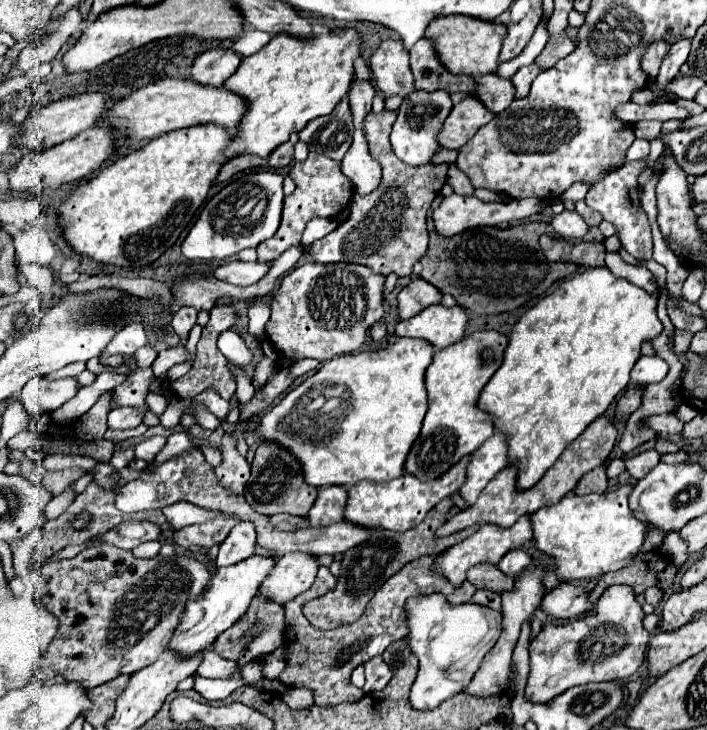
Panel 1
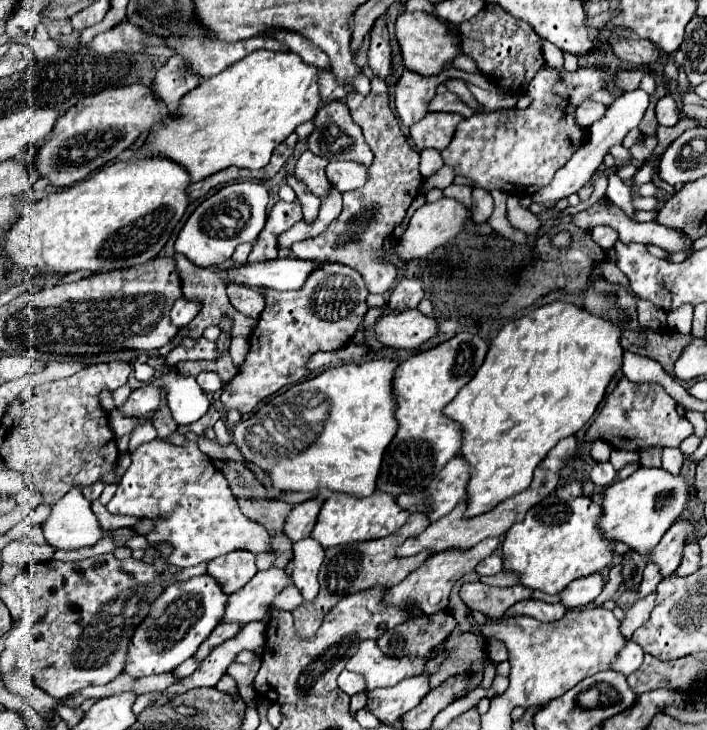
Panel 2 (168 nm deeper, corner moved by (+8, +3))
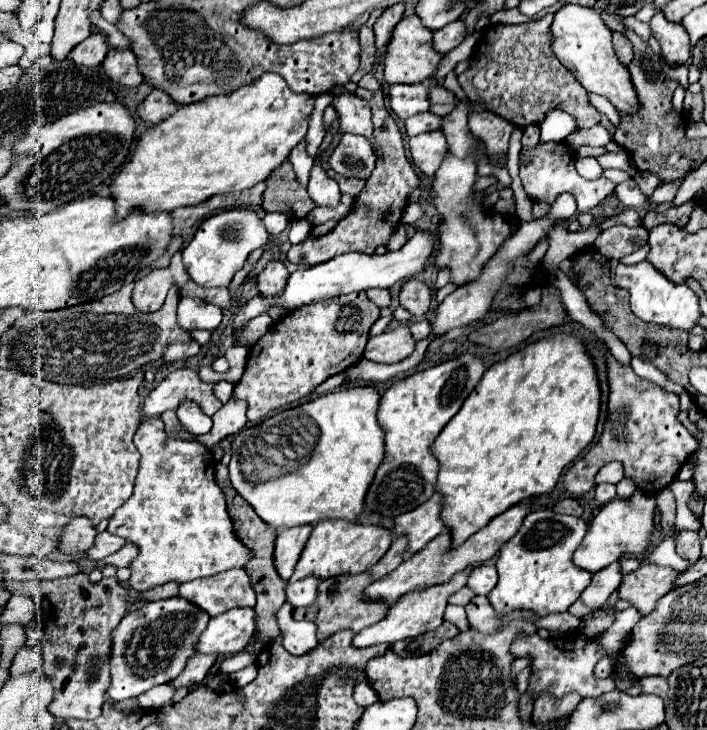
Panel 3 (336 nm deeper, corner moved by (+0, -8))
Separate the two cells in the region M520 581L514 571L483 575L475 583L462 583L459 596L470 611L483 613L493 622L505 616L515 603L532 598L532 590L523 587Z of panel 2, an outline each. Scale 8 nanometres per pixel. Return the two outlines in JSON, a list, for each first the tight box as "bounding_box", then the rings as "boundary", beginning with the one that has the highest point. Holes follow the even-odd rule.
[{"bounding_box":[478,570,521,587],"boundary":[[[504,570],[490,576],[483,575],[478,581],[486,583],[486,585],[494,585],[496,587],[513,587],[514,585],[520,584],[521,580],[518,573],[515,573],[514,571],[506,572]]]},{"bounding_box":[459,581,532,621],"boundary":[[[480,581],[462,583],[459,596],[469,610],[483,613],[490,621],[498,620],[512,605],[532,598],[532,590],[521,584],[513,587],[496,587]]]}]

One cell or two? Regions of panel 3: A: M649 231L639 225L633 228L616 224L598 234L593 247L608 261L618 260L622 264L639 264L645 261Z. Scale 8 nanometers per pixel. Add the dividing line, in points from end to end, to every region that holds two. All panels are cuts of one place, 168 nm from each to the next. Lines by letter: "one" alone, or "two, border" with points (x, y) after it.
A: two, border (646, 245), (640, 246), (635, 251), (626, 254), (619, 261)

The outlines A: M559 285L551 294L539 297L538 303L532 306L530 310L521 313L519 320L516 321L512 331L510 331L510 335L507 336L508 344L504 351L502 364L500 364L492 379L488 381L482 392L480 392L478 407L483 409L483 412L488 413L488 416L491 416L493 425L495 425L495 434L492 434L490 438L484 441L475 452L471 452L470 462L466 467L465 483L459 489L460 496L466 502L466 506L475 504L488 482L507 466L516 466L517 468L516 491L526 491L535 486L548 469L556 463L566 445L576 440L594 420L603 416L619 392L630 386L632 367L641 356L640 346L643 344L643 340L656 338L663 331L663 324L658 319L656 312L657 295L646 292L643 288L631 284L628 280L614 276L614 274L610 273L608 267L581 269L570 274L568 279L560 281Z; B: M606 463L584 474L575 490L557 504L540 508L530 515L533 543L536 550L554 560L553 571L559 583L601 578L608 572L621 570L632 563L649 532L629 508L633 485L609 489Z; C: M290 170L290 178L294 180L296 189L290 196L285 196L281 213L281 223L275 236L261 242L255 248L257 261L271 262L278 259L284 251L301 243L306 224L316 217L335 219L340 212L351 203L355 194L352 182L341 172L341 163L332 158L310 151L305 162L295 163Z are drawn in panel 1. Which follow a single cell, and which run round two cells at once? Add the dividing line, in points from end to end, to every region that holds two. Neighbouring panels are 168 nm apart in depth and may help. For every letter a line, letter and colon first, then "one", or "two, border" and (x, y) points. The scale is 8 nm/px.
A: two, border (495, 432), (500, 432), (504, 437), (507, 448), (507, 465)
B: two, border (608, 489), (601, 493), (592, 492), (584, 494), (573, 491)
C: one

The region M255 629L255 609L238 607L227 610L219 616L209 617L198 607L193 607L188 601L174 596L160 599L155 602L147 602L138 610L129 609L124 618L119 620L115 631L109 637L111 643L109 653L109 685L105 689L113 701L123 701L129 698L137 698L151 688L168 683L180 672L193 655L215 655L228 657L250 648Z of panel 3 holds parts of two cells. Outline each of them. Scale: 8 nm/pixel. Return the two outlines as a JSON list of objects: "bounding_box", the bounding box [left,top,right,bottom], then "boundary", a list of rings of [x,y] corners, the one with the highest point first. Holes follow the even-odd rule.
[{"bounding_box":[105,596,208,702],"boundary":[[[178,596],[147,602],[138,610],[129,609],[109,637],[109,685],[105,695],[120,702],[176,679],[193,657],[197,637],[208,621],[208,615]]]},{"bounding_box":[194,607,255,657],"boundary":[[[238,607],[227,610],[219,616],[210,617],[204,632],[197,637],[194,646],[195,655],[215,655],[228,657],[250,648],[255,629],[255,609]]]}]

